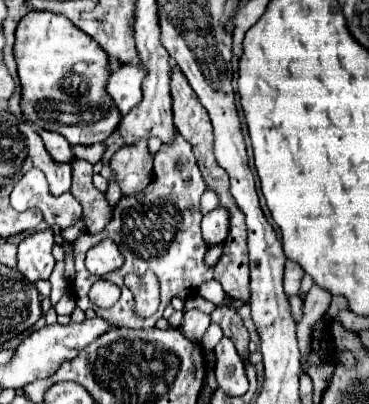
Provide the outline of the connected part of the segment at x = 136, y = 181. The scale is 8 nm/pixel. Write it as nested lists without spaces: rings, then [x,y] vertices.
[[[146,140],[136,146],[120,148],[112,160],[110,168],[122,190],[122,196],[132,196],[142,192],[152,180],[152,156],[148,152]]]

